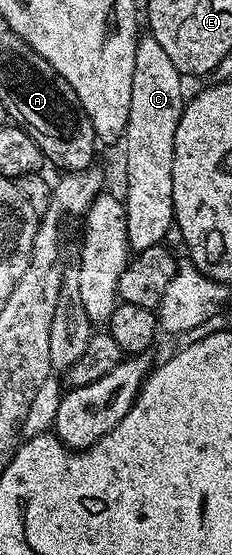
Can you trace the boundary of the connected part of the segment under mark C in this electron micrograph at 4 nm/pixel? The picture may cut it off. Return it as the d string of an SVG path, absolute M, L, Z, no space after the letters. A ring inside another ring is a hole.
M150 33L139 38L137 55L134 56L132 94L129 103L129 119L126 120L126 131L121 138L123 145L123 163L125 165L126 235L128 248L139 252L148 247L162 244L168 231L174 226L175 208L173 207L173 143L176 139L177 123L185 108L183 97L183 76L176 71L170 62L169 55L162 50Z

